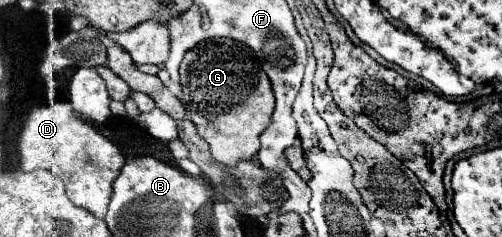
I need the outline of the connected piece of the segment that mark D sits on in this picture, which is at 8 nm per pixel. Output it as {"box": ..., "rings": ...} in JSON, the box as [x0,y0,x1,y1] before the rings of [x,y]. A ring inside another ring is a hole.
{"box":[19,101,125,219],"rings":[[[55,101],[45,107],[35,107],[27,113],[19,135],[19,163],[21,171],[49,169],[67,187],[67,197],[77,207],[87,209],[103,219],[107,213],[111,185],[125,165],[121,151],[105,139],[91,123],[81,119],[69,101]]]}

